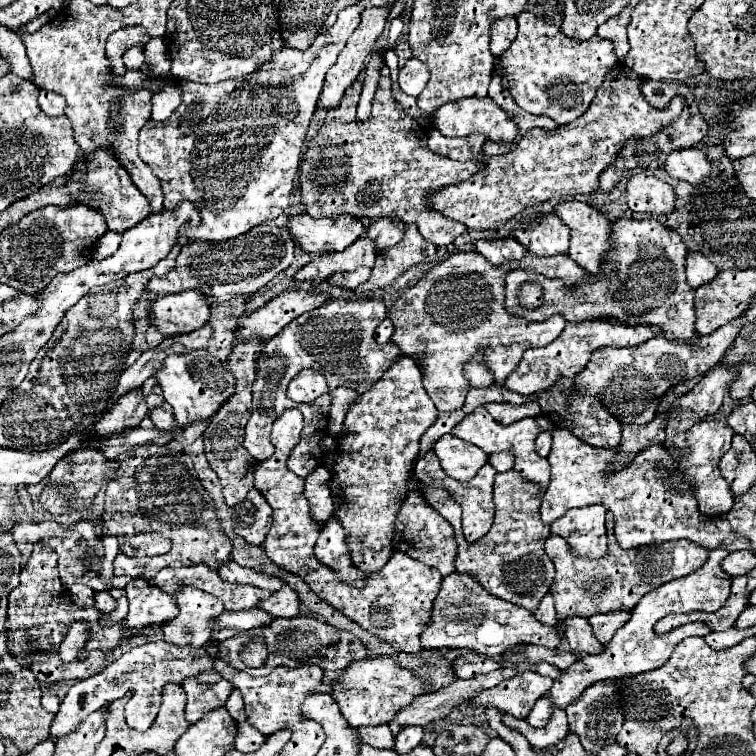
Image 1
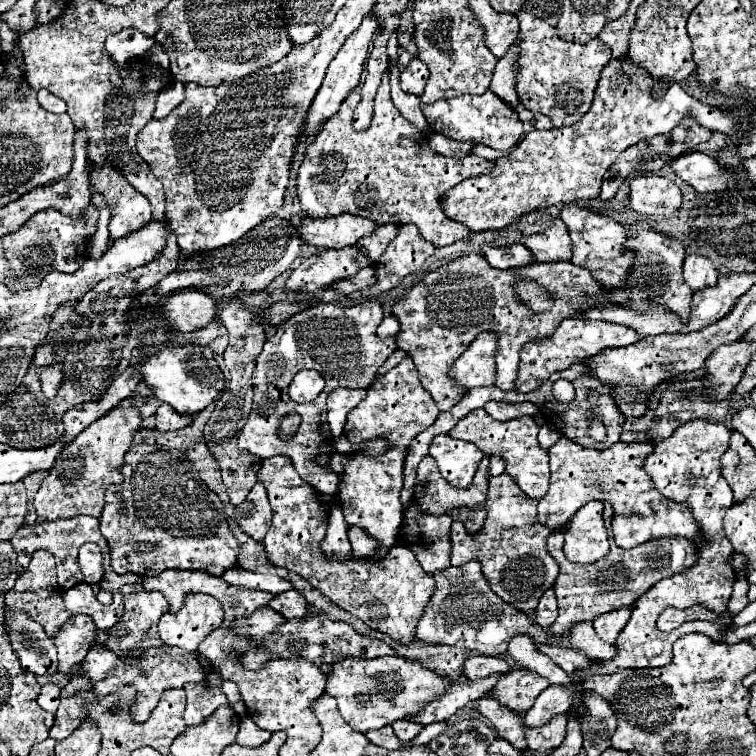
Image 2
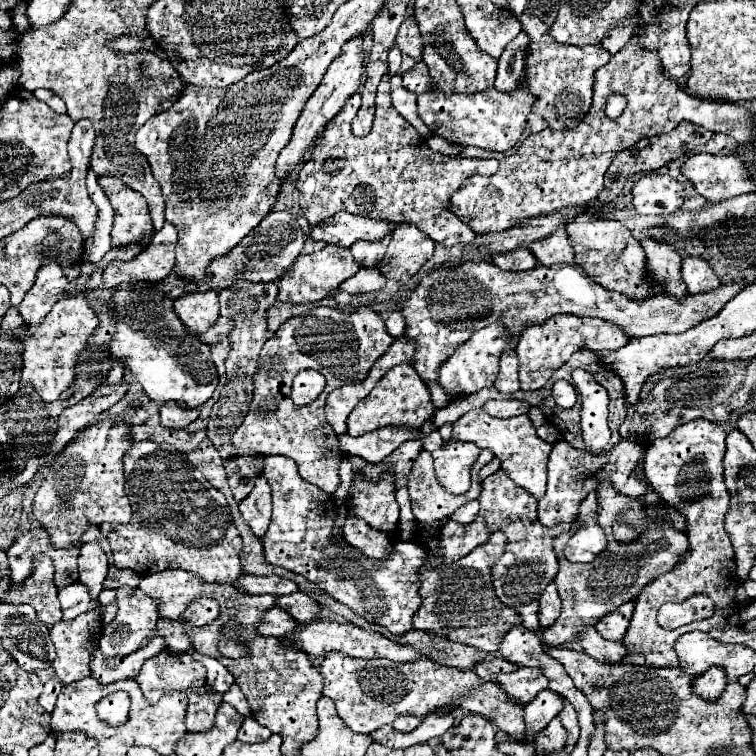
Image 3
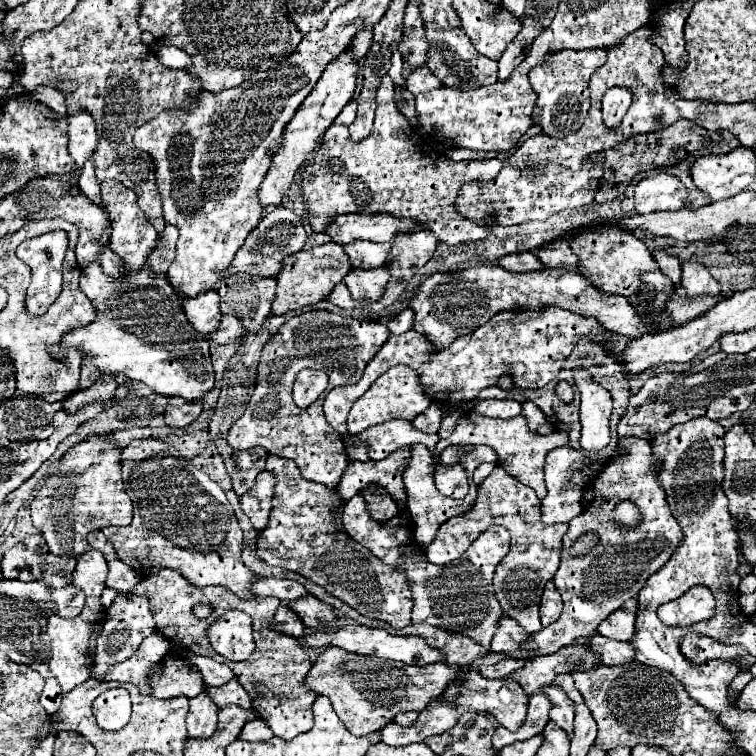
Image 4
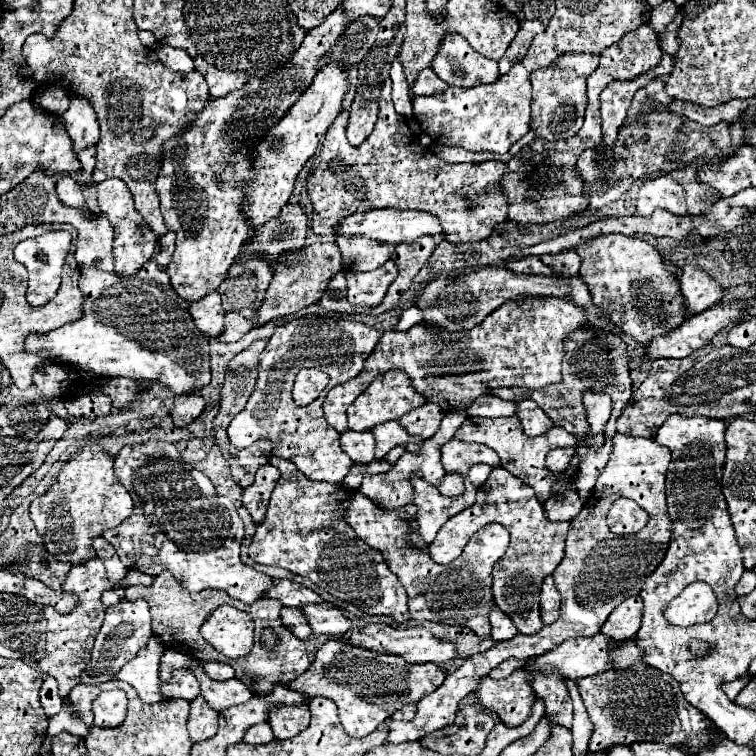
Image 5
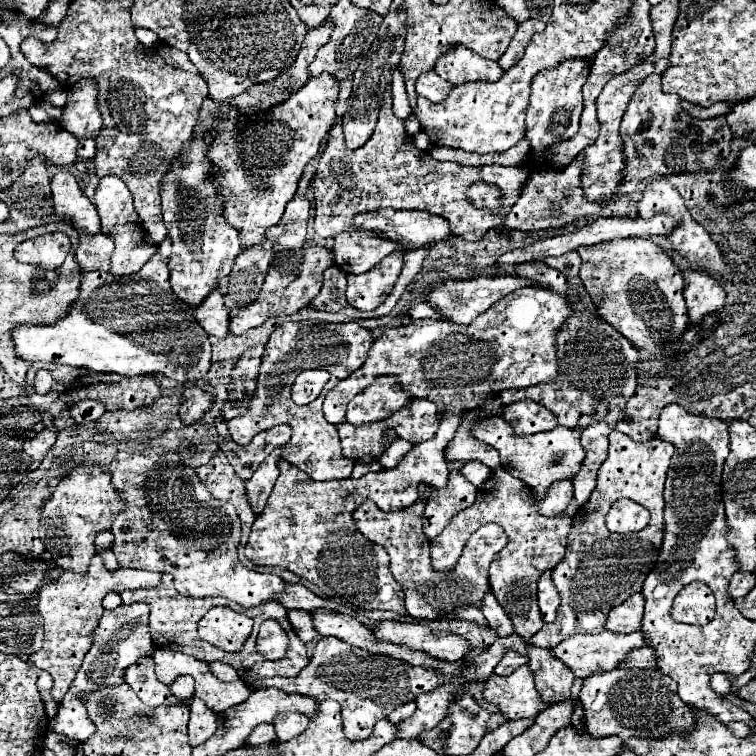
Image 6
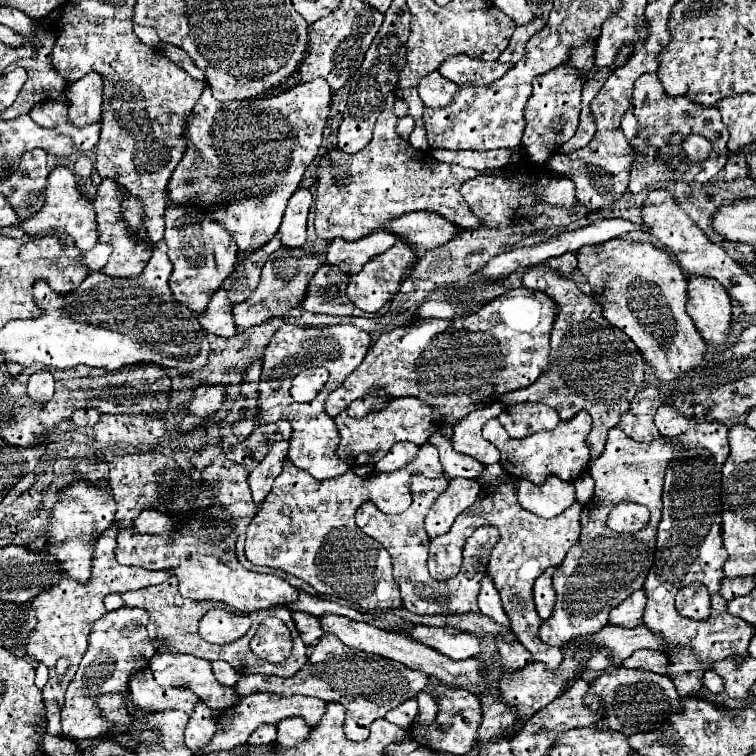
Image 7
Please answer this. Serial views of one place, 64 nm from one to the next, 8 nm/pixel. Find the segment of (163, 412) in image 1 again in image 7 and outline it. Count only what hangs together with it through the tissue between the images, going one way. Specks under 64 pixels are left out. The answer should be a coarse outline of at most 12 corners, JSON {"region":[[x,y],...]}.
{"region":[[198,386],[188,412],[200,418],[224,402],[224,386]]}

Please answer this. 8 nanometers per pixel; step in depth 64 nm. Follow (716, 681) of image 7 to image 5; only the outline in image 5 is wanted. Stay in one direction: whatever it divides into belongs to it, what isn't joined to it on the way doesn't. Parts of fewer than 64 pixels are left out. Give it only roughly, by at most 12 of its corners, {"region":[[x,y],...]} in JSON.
{"region":[[750,674],[722,684],[730,700],[738,696],[742,686],[750,682]]}

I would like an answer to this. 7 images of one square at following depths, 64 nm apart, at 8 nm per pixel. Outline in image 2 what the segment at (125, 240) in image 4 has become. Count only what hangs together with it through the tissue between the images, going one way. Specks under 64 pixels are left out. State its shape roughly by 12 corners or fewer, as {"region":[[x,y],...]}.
{"region":[[92,166],[90,190],[112,210],[114,240],[152,220],[150,202],[112,166]]}

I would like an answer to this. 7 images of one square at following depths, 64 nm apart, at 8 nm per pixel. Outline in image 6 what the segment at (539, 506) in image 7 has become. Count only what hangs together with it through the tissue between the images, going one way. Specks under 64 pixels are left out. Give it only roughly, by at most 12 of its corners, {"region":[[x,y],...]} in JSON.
{"region":[[554,482],[546,498],[532,496],[542,514],[554,516],[574,498],[570,482]]}

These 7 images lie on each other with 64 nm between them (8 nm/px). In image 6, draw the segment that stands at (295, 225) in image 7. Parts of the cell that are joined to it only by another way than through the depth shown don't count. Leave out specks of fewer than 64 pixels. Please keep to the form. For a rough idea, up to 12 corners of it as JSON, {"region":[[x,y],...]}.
{"region":[[292,198],[266,232],[276,252],[304,246],[310,202]]}

